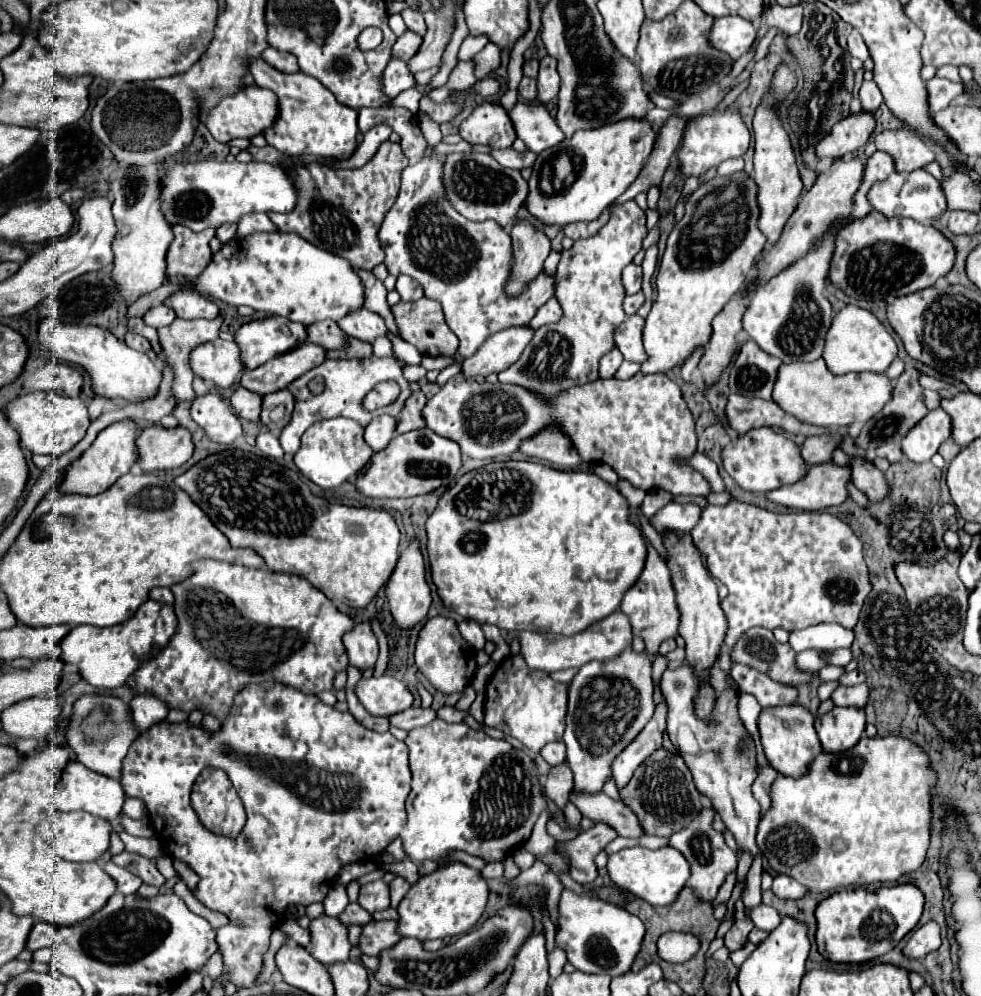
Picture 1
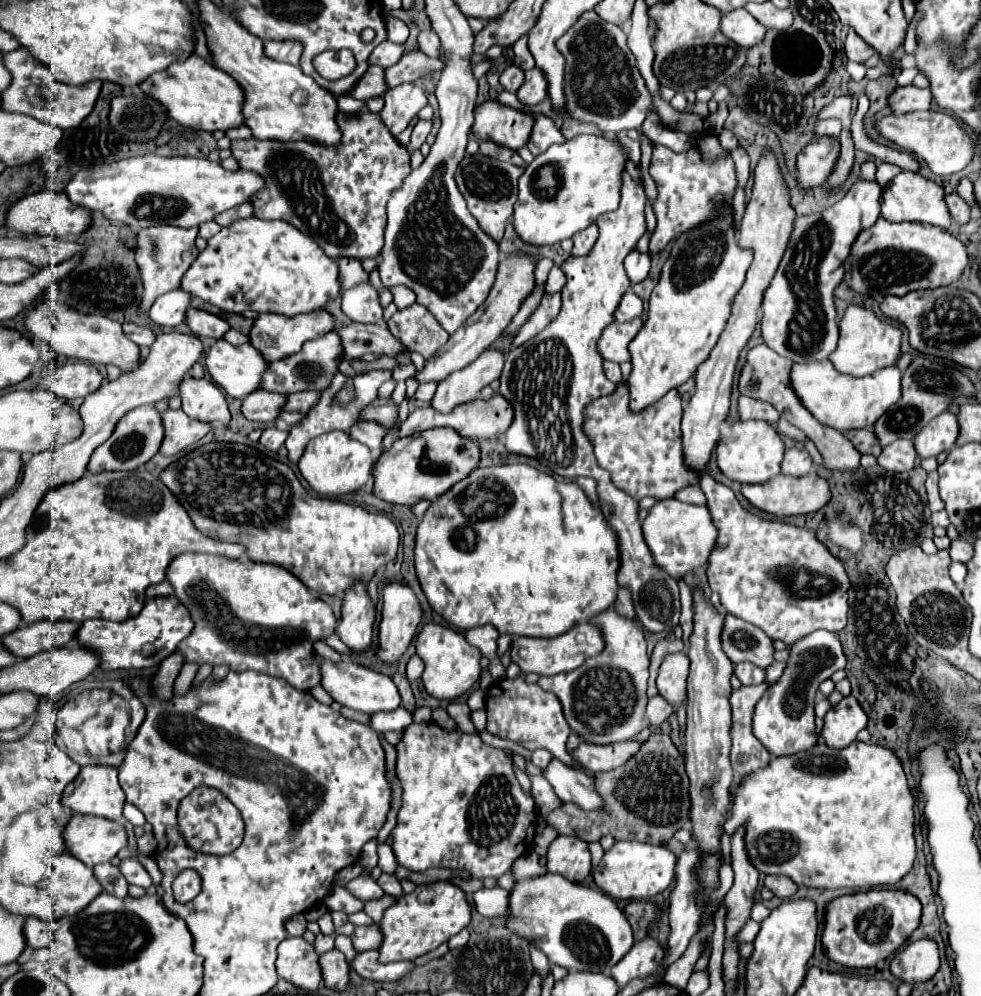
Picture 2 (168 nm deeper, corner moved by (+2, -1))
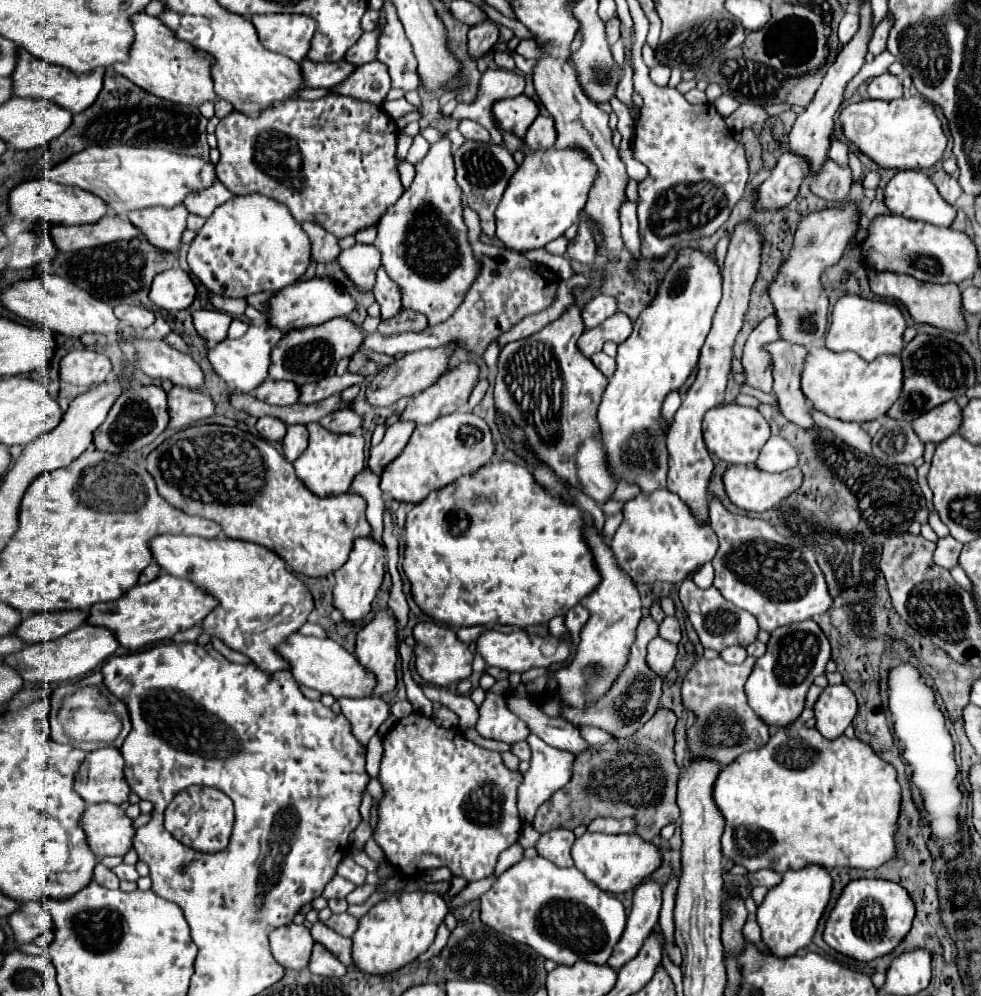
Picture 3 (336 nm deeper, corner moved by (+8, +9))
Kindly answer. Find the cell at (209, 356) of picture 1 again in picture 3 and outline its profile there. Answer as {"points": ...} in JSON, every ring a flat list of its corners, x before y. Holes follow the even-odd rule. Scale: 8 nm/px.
{"points":[[265,321,261,325,249,325,249,329,243,337,225,339,215,349,211,349,209,351,209,361,211,361,213,369,217,371,217,375,229,387,233,387,241,393,251,393,267,379,267,371,269,371,269,365,271,365,271,359,269,359,271,349,277,345,277,341,281,337,283,337,283,333,277,327,271,327,269,321]]}

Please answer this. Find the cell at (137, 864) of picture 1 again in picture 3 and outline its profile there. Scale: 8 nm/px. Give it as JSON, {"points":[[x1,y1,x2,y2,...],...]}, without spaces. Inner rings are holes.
{"points":[[121,863,121,865,117,865,113,871,115,871,115,875,117,875,121,881,137,881,137,879,139,879,139,873,137,873,135,865,125,865,125,863]]}

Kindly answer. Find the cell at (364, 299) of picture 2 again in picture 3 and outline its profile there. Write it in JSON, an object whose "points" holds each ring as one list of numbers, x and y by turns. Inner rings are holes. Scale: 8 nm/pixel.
{"points":[[355,243,353,247,343,249,339,253,339,263,345,269,345,273,351,277,351,281,357,285,357,289,373,291,375,273,381,265,381,257,375,245]]}

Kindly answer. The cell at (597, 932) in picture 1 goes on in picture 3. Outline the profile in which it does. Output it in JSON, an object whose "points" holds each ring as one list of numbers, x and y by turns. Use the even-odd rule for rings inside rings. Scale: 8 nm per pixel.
{"points":[[543,857,521,859,509,867,479,901,481,921,487,927,563,965,573,965,581,959,599,965,607,963,627,921,623,905,593,885,577,867,561,869]]}

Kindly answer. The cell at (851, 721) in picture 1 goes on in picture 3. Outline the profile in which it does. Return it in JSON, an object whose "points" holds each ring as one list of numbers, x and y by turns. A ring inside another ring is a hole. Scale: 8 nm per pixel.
{"points":[[827,685,815,703,817,729,823,737,835,739,851,725,857,713,857,701,847,685]]}

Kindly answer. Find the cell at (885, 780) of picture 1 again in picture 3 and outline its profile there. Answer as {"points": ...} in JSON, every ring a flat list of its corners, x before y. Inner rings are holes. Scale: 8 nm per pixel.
{"points":[[789,725,787,729,777,729,771,733,771,739,767,741,767,745,763,745,763,749,755,749,749,753,739,755,735,761,731,761,731,765,723,767,715,779,713,785,713,801,715,805,721,809,721,815,725,817,725,831,721,835,721,853,725,859,733,861,735,865,743,865,749,871,759,871,759,869,773,869,777,873,785,873,787,869,801,869,807,863,817,863,823,865,827,869,833,867,861,867,861,869,873,869,883,865,885,861,895,857,895,823,899,817,899,805,901,805,901,787,897,783,897,771,881,761,881,757,877,757,877,753,865,745,859,739,847,739,845,735,837,737,837,739,825,739,817,729,809,729,809,727,793,727]]}

